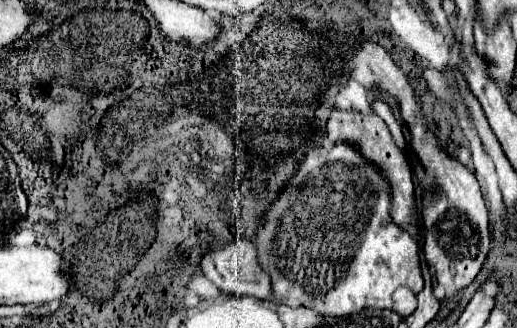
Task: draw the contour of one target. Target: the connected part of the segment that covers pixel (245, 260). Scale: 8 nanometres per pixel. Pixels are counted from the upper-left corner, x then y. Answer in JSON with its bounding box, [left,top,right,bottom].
[201,237,273,299]

